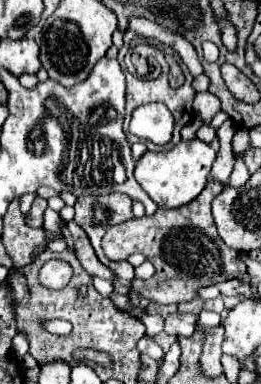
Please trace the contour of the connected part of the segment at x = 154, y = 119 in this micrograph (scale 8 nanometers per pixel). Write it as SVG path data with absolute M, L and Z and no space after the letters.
M145 104L145 106L139 106L133 110L129 130L131 130L131 134L135 134L143 140L165 146L171 142L173 116L164 104Z

